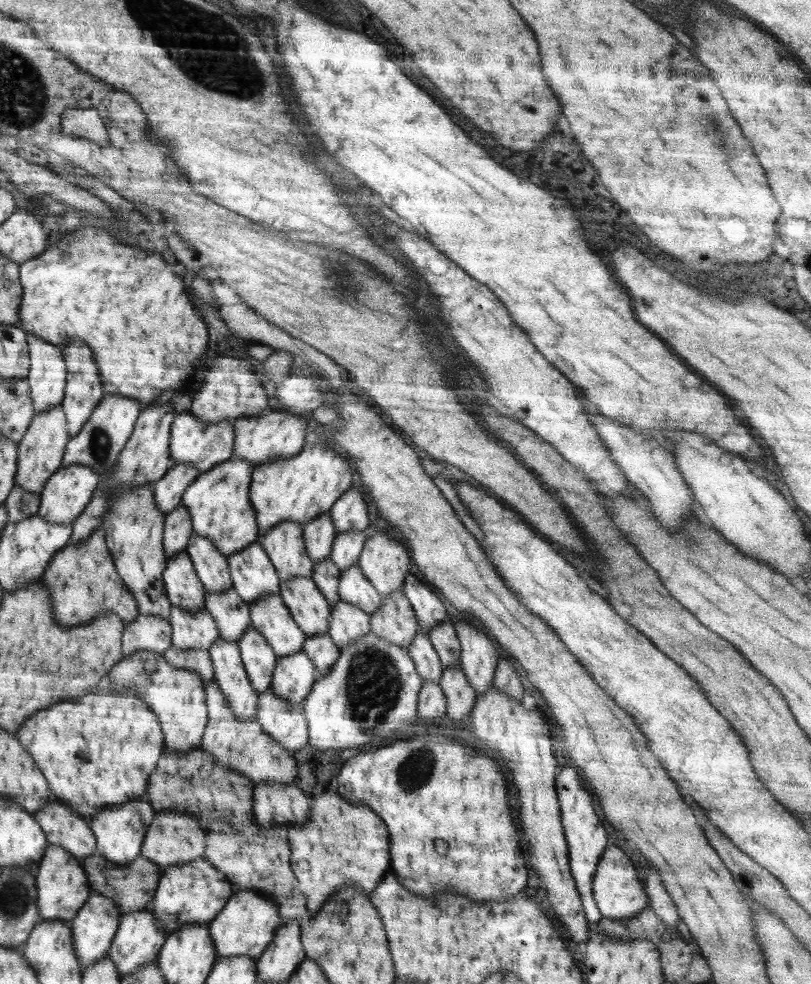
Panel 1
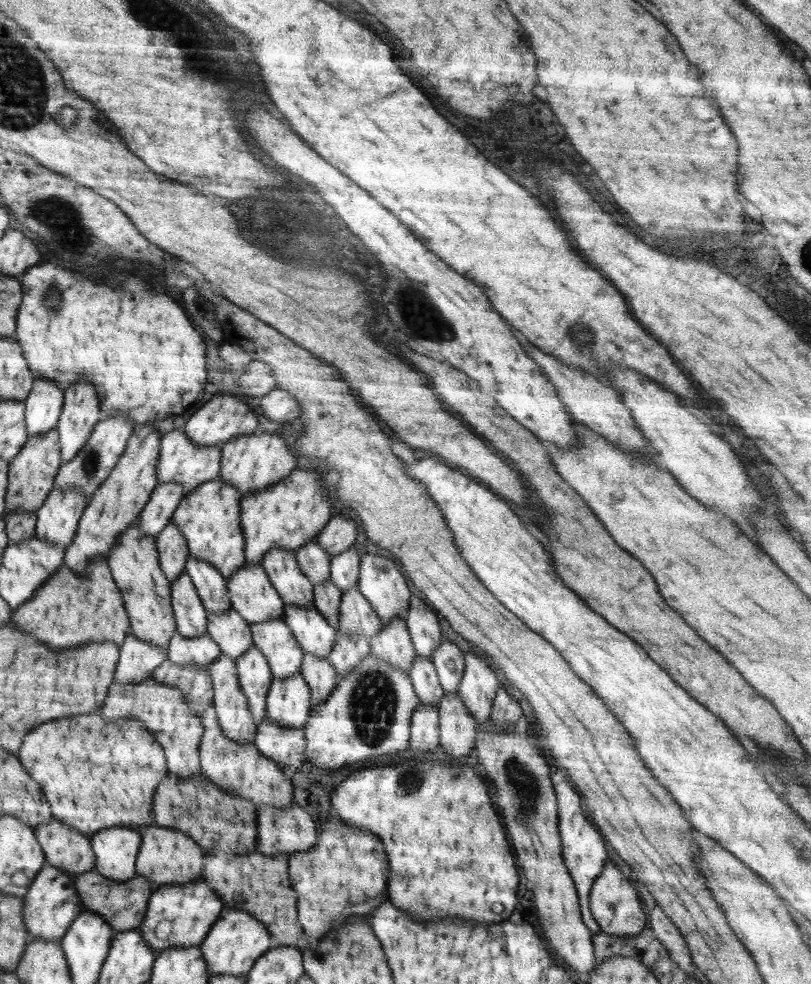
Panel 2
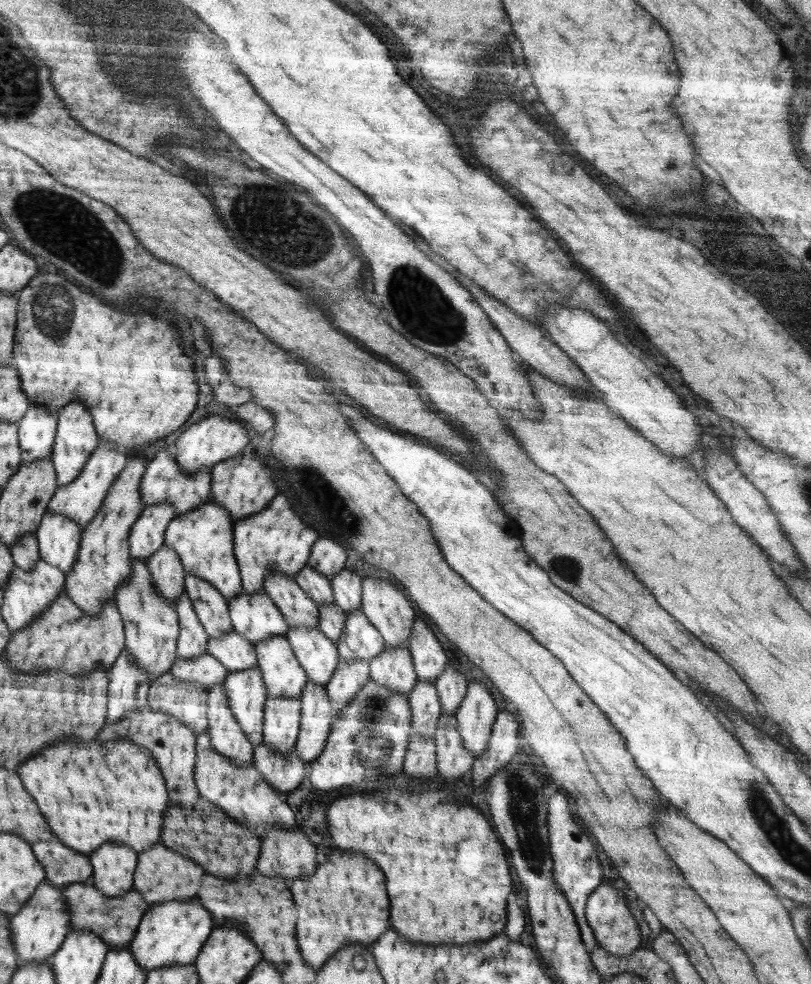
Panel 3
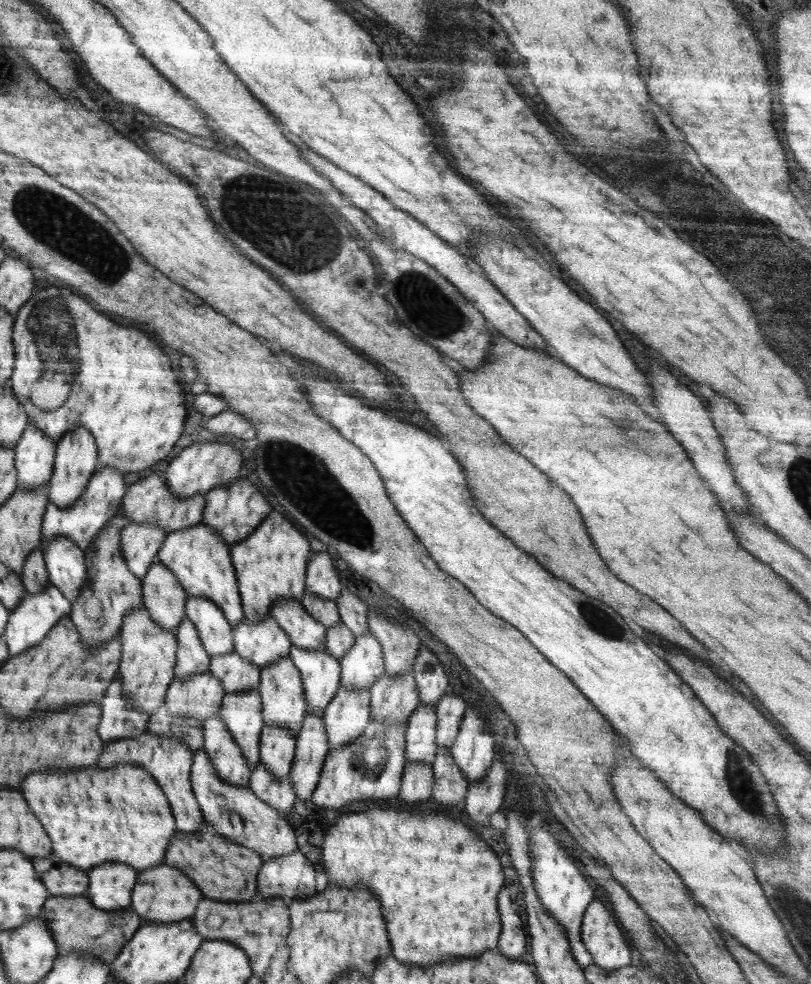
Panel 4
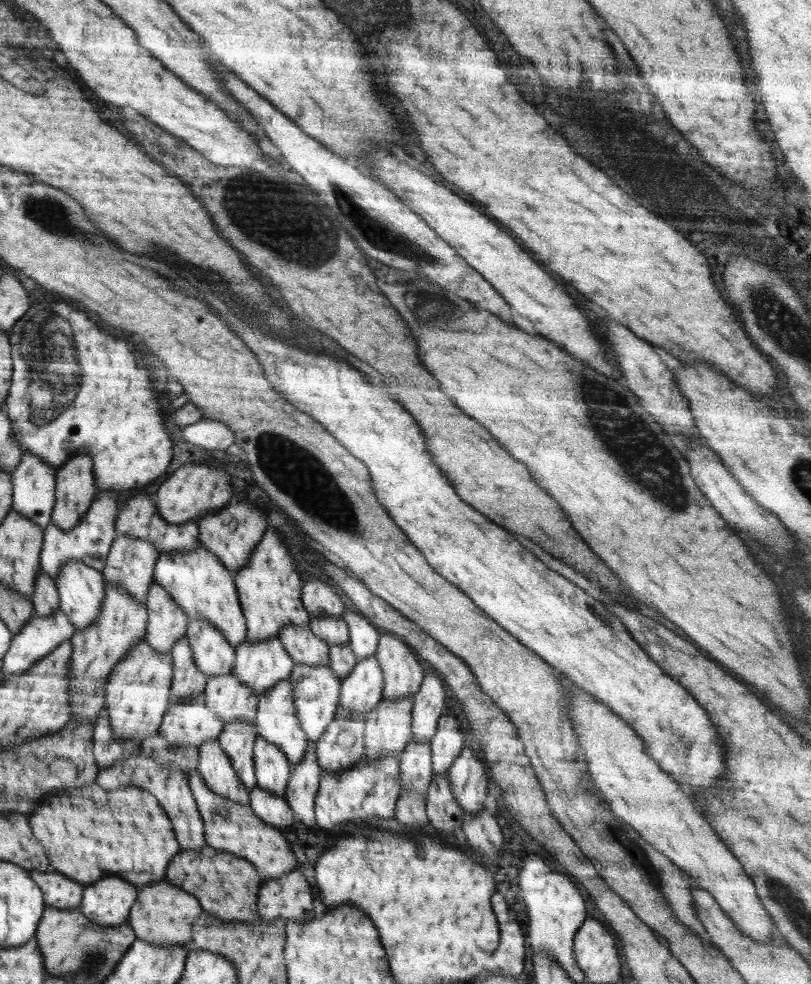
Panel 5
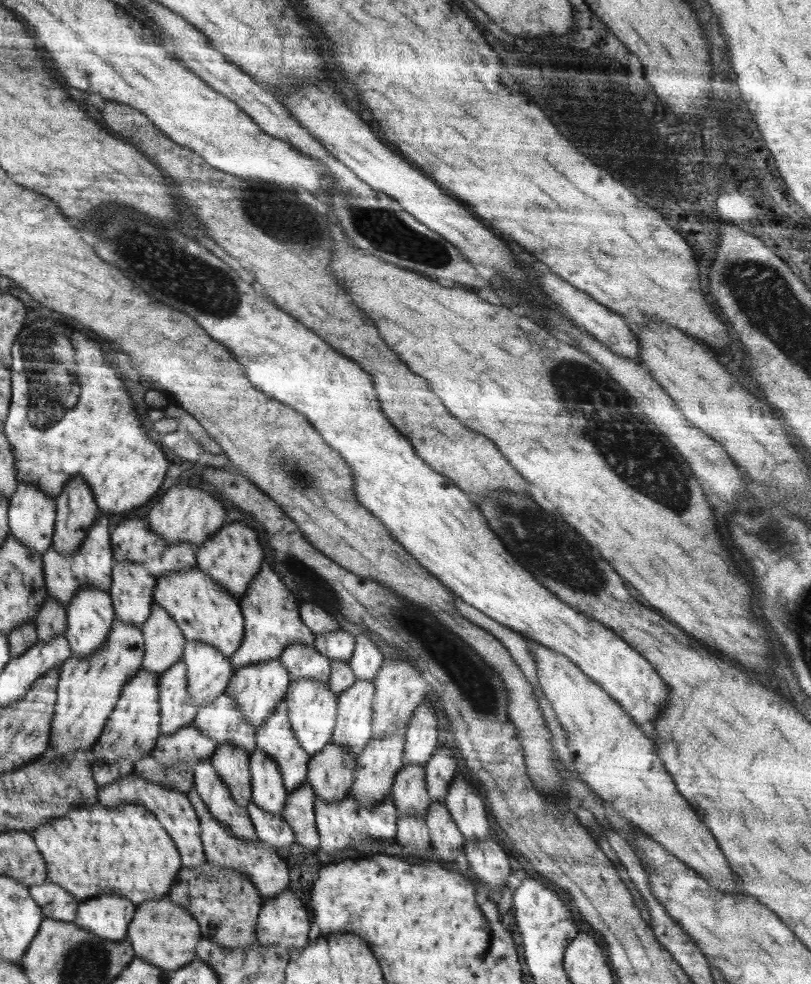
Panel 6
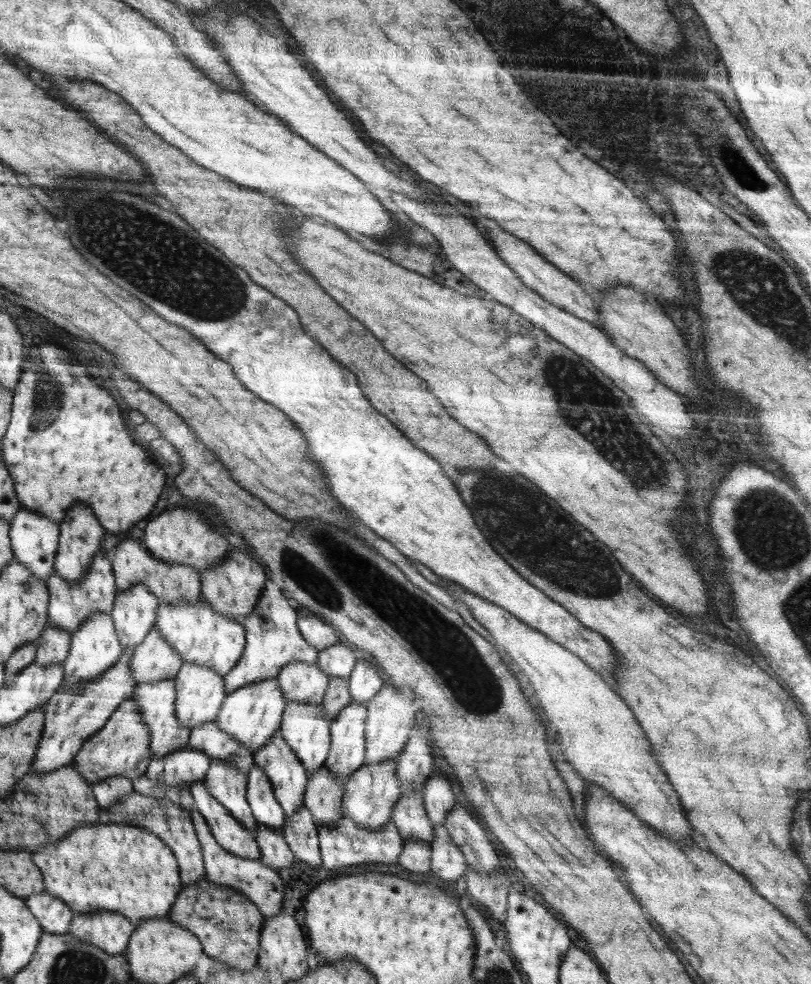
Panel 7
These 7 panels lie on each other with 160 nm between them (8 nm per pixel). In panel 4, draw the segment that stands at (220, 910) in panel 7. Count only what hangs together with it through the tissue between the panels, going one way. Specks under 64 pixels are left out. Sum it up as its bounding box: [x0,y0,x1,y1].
[163,823,263,903]

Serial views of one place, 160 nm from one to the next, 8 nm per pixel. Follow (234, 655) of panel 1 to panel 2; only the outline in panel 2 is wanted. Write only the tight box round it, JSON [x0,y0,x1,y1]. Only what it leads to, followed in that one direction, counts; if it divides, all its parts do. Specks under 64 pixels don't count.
[207,653,257,745]

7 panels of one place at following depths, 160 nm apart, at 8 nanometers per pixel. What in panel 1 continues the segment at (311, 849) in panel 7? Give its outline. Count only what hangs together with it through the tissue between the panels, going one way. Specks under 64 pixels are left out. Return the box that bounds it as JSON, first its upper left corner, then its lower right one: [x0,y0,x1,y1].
[302,631,340,677]

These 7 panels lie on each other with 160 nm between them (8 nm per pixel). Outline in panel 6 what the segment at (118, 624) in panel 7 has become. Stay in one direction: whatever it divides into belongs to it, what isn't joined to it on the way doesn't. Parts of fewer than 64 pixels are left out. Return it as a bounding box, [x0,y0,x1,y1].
[110,561,156,627]

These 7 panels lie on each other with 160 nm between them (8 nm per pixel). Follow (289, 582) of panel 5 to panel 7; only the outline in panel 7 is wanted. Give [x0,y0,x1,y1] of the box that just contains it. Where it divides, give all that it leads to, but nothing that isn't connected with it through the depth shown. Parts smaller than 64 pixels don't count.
[224,580,320,694]

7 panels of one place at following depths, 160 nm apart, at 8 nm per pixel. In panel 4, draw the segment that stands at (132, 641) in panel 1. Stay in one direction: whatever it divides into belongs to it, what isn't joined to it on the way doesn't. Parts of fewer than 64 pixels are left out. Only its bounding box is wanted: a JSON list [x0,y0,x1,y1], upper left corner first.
[99,674,149,744]

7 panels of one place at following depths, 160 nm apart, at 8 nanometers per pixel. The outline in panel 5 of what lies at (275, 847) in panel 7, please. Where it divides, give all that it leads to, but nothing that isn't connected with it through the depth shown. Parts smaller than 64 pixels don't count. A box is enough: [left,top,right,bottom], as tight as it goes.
[249,785,295,831]

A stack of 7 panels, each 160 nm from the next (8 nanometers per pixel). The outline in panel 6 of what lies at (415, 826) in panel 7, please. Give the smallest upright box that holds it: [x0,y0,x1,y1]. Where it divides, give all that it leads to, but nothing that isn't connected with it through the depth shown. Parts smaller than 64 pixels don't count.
[391,765,431,820]

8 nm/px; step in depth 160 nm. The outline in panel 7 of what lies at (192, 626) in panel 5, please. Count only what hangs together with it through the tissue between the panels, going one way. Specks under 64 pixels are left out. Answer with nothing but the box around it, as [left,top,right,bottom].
[175,663,228,730]

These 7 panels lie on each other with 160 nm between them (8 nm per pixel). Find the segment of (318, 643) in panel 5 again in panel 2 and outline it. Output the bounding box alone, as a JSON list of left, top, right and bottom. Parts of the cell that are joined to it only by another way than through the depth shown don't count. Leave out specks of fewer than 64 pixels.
[262,548,315,607]

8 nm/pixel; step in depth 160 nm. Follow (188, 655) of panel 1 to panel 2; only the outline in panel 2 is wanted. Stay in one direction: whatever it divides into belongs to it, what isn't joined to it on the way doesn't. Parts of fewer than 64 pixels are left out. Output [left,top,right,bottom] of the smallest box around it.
[152,659,214,718]

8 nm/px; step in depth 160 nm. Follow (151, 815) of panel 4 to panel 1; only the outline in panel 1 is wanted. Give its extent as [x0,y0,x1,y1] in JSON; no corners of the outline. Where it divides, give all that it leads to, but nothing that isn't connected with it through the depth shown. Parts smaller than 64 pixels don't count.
[18,677,165,821]

